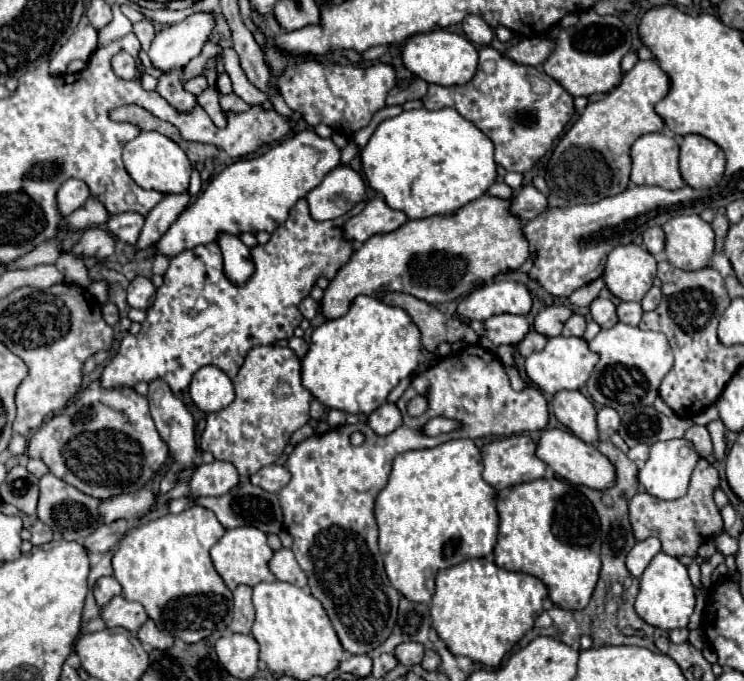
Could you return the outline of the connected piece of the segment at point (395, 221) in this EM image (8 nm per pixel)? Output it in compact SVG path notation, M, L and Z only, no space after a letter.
M381 197L371 199L365 209L343 225L343 239L351 243L365 243L377 233L391 233L407 221L403 211L391 209Z

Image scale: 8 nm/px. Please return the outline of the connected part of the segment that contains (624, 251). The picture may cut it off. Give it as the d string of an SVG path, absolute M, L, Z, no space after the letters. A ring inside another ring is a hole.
M635 243L615 247L603 273L607 289L621 301L641 301L653 287L655 277L657 261Z

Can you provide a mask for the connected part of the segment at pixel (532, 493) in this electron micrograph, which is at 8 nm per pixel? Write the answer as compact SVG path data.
M537 479L497 493L499 535L495 565L541 579L551 601L565 611L585 609L599 579L599 517L579 487L559 479Z

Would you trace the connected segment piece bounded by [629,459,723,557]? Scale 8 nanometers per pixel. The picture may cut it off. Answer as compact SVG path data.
M701 459L693 469L687 495L673 499L673 501L663 501L649 493L637 493L629 501L629 519L631 519L635 539L641 541L647 537L657 537L663 545L663 553L671 557L681 557L681 555L697 557L699 545L705 539L717 537L723 529L721 513L713 503L713 491L717 487L719 487L717 469L709 461Z

